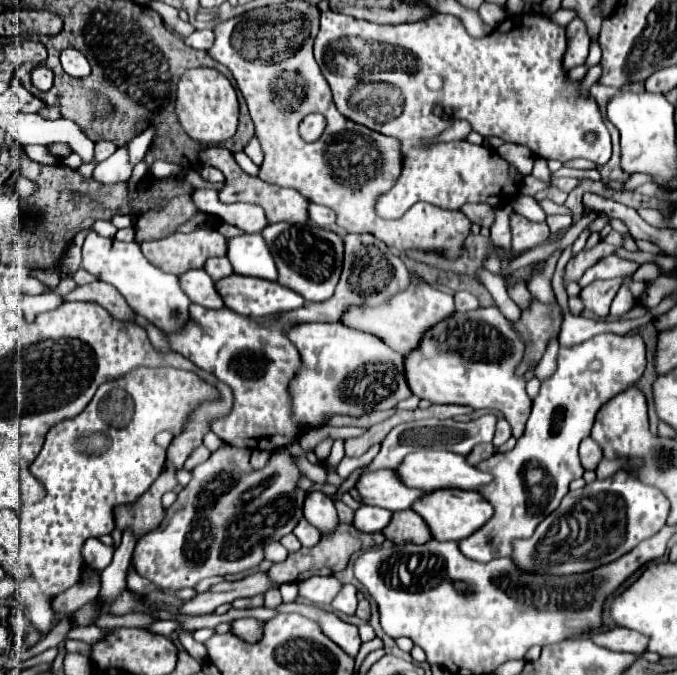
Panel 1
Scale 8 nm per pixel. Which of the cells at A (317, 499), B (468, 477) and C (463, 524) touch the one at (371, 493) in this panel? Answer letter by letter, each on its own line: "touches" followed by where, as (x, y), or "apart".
A: apart
B: touches (410, 485)
C: touches (420, 499)

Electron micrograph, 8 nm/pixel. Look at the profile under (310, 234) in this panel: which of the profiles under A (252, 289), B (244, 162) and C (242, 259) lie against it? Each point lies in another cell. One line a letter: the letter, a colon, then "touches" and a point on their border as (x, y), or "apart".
A: touches (292, 290)
B: apart
C: touches (271, 255)

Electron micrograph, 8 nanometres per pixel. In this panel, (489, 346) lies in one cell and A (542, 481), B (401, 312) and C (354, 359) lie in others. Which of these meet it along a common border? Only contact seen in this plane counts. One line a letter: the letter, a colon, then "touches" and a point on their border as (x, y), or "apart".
A: touches (527, 420)
B: touches (428, 330)
C: touches (405, 377)

